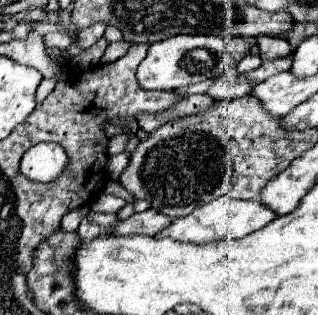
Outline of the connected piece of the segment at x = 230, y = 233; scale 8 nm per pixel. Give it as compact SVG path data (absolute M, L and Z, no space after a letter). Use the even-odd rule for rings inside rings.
M223 196L219 200L213 200L209 204L203 204L201 208L195 208L195 212L175 218L167 228L163 228L157 238L173 238L179 242L193 242L193 244L205 244L205 242L215 242L221 238L243 238L265 224L269 224L277 214L273 214L269 208L265 208L259 202L245 202L245 200L233 200L231 196Z

